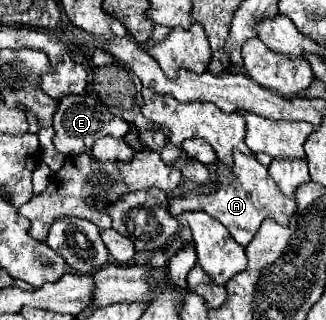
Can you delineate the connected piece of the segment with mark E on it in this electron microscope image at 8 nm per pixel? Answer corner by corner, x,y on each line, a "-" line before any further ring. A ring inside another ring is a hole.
66,95
60,99
58,109
54,113
54,147
64,153
66,157
72,155
80,155
92,149
92,145
96,143
96,139
102,139
106,135
112,137
124,137
128,133
128,123
124,119
114,117
108,107
104,107
104,103
100,103
98,99
94,99
92,95

